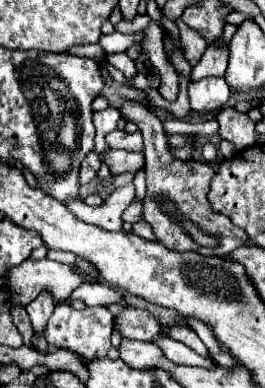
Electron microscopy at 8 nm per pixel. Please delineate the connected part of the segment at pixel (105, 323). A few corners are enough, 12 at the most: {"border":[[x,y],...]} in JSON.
{"border":[[56,306],[42,336],[52,350],[106,356],[114,316],[104,306]]}

